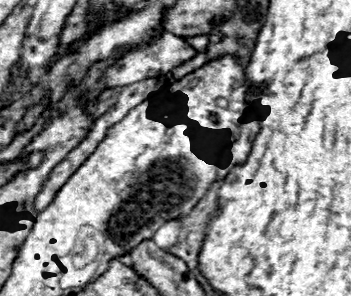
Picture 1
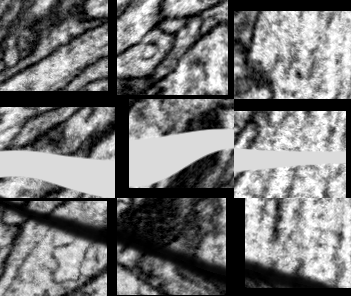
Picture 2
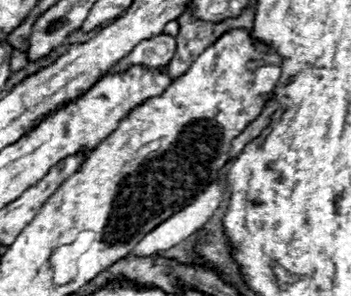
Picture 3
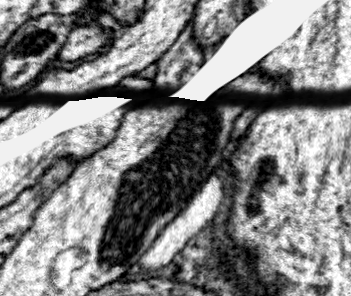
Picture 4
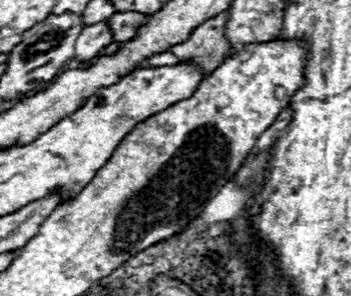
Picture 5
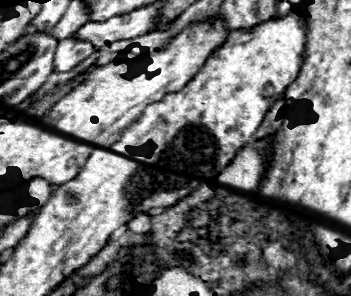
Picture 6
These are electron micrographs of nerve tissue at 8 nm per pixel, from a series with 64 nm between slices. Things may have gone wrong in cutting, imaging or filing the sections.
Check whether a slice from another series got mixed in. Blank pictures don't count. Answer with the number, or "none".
none

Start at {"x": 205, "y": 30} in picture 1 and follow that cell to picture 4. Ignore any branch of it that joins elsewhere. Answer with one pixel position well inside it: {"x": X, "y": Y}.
{"x": 227, "y": 3}

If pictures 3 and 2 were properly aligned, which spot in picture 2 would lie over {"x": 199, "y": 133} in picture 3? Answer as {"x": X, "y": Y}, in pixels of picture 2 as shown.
{"x": 203, "y": 121}

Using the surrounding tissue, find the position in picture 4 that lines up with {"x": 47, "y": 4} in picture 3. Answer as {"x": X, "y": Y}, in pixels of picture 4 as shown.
{"x": 34, "y": 18}

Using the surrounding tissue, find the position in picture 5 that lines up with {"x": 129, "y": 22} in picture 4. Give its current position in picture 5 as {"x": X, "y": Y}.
{"x": 149, "y": 5}

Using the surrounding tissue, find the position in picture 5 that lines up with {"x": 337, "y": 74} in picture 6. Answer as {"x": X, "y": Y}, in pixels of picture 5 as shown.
{"x": 349, "y": 84}

